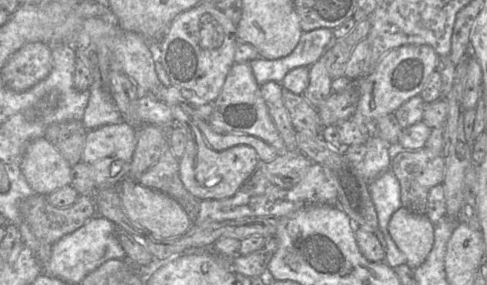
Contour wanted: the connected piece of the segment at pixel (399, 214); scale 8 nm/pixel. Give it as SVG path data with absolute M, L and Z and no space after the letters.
M403 207L391 216L388 233L412 269L423 264L430 254L434 244L434 228L435 224L424 215Z

